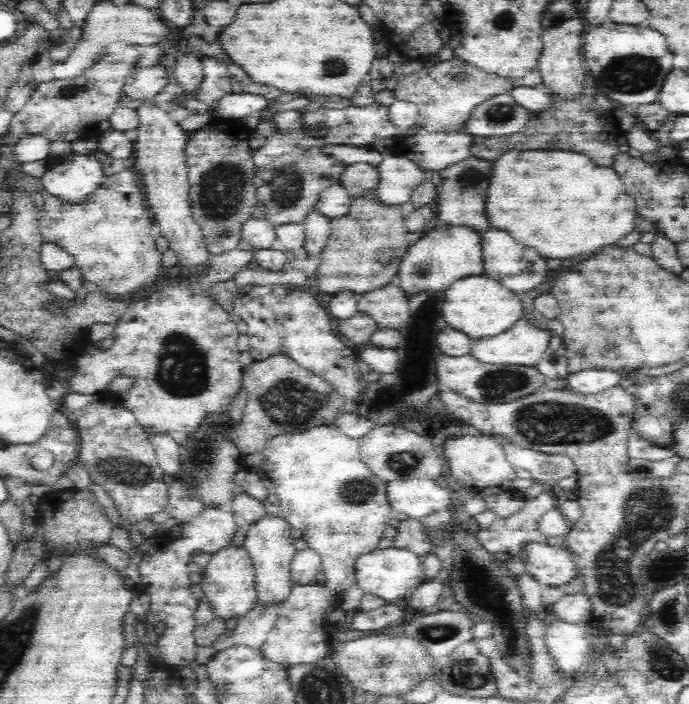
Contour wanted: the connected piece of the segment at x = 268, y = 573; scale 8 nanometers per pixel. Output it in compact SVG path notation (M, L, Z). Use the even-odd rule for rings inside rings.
M268 516L255 525L248 527L248 532L243 545L251 556L255 568L254 592L256 607L282 606L293 591L291 579L291 562L297 553L294 547L292 528L283 518Z

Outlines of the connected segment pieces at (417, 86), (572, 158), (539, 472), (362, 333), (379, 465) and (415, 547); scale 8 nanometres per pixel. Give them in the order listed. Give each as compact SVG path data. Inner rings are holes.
M454 56L450 60L436 60L434 66L424 66L412 74L395 81L394 96L398 100L407 100L418 109L417 124L430 132L470 134L466 128L473 110L495 96L510 93L515 84L511 76L498 76L486 72L466 60Z
M506 150L490 168L490 184L486 196L486 218L492 228L506 230L520 244L532 246L538 254L549 260L565 259L588 252L602 250L635 229L637 201L626 192L621 176L612 167L594 164L589 156L566 150Z
M500 441L506 458L513 468L523 468L531 472L533 482L544 486L556 484L566 477L576 477L575 464L563 454L546 454L532 448L522 448L508 441Z
M358 312L352 318L335 321L334 331L344 344L352 348L363 348L368 345L370 337L377 329L374 320L368 315Z
M377 424L366 436L358 439L358 442L360 442L359 454L362 456L362 460L369 465L376 476L388 483L402 478L429 477L436 480L440 474L444 474L443 462L438 458L434 446L424 436L405 430L399 425Z
M401 518L400 525L397 526L393 547L409 550L421 558L425 558L432 552L432 543L424 525L419 520L407 518Z

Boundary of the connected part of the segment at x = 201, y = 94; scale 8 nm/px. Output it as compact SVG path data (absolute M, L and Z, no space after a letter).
M201 57L204 80L197 92L197 99L211 108L222 94L231 91L231 80L227 73L227 64L218 59Z

